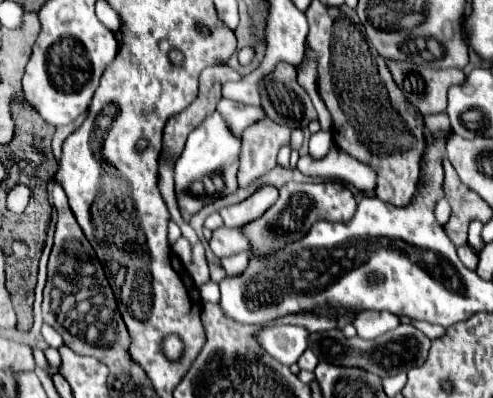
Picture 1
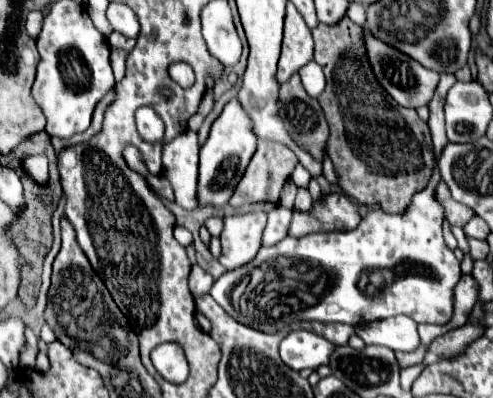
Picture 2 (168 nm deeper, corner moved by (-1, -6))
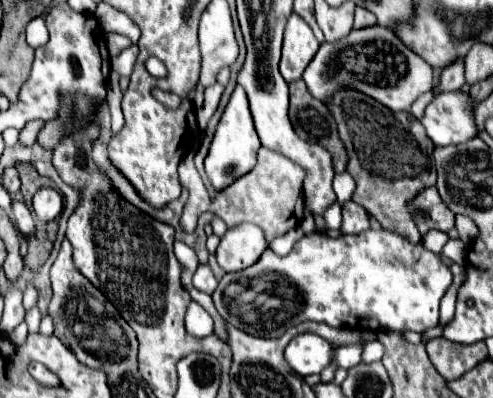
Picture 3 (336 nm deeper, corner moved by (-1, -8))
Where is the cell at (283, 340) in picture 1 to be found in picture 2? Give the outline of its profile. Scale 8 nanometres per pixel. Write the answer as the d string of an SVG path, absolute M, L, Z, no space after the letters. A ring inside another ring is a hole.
M293 330L281 342L281 360L293 370L317 370L325 366L331 358L331 350L337 344L307 332L307 330Z

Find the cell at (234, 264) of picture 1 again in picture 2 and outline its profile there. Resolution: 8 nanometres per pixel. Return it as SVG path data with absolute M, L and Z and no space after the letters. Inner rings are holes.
M265 212L239 214L225 218L225 228L219 236L221 240L221 256L219 262L227 268L239 268L255 258L261 248L261 236L267 224Z

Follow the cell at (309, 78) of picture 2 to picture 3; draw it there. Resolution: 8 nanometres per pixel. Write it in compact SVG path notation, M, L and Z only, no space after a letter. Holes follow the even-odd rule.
M375 24L351 30L335 44L323 42L315 58L305 68L303 80L309 92L319 100L327 100L335 88L351 86L367 92L367 96L373 96L393 112L401 112L409 110L421 94L433 88L433 68L423 58L415 56L415 52L411 52L389 28Z

